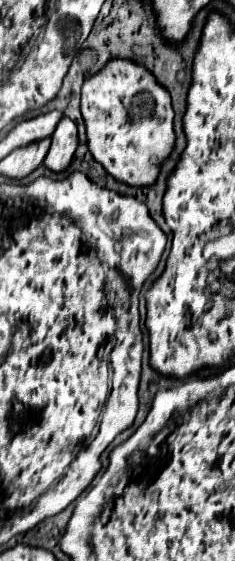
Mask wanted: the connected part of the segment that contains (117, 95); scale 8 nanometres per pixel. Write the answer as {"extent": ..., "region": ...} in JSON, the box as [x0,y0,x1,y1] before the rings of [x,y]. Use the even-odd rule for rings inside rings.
{"extent":[82,60,174,186],"region":[[[108,60],[108,64],[104,64],[100,72],[84,80],[82,118],[88,132],[88,150],[110,176],[130,186],[154,184],[160,170],[160,162],[174,148],[174,130],[172,130],[174,110],[170,92],[162,84],[156,84],[156,76],[152,76],[148,68],[144,68],[142,64],[132,64],[132,60]]]}

